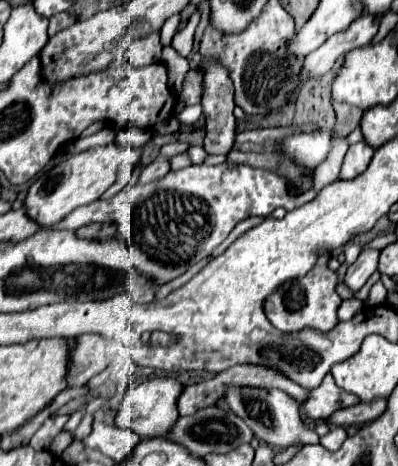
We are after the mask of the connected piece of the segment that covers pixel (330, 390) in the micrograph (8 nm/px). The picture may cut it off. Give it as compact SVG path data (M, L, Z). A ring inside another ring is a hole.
M328 374L322 384L310 392L310 398L304 402L304 410L310 418L314 420L328 420L336 410L348 408L358 404L360 398L356 398L354 394L340 390L332 378L332 374Z

